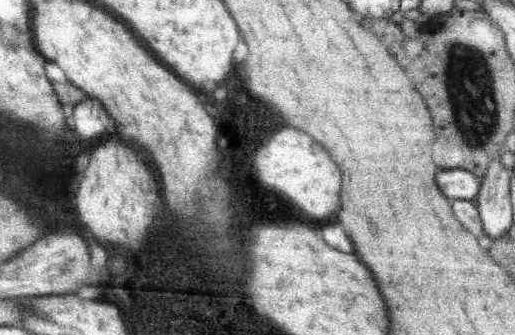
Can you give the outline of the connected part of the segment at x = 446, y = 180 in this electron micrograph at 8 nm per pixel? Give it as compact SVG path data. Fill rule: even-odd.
M456 168L441 169L436 173L435 181L440 186L440 192L450 200L474 200L481 188L481 179L473 172Z

